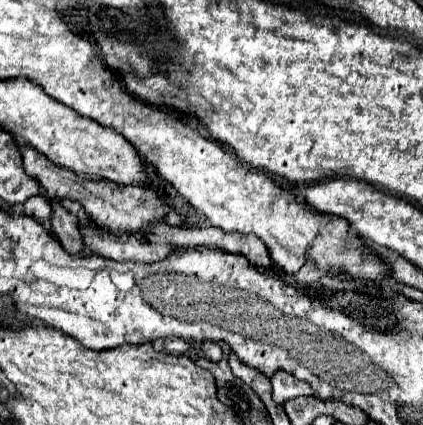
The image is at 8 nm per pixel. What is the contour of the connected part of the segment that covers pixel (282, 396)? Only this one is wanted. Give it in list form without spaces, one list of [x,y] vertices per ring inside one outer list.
[[[276,372],[272,376],[272,386],[274,386],[272,400],[276,404],[284,404],[286,400],[292,400],[296,396],[310,396],[310,394],[314,394],[312,388],[306,382],[290,376],[288,372]]]

